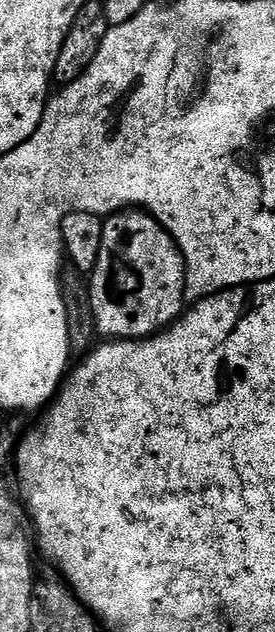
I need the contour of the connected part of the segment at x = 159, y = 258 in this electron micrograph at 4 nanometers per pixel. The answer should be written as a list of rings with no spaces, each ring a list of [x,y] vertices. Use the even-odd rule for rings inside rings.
[[[121,210],[104,220],[102,250],[86,287],[101,337],[143,340],[175,324],[185,311],[184,255],[175,238],[148,212]]]

